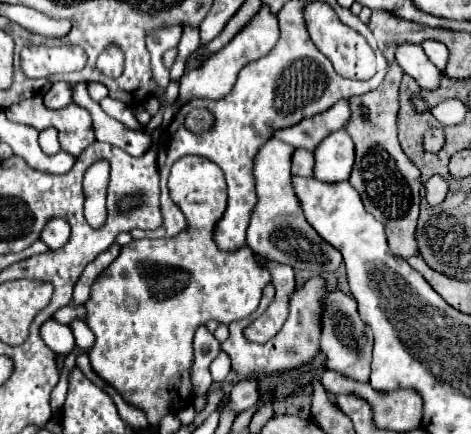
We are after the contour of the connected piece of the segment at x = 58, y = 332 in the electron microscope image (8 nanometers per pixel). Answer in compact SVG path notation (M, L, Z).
M48 319L42 329L40 329L40 337L44 339L44 343L58 355L70 355L72 349L76 347L74 343L74 335L70 325L62 325L56 319Z

